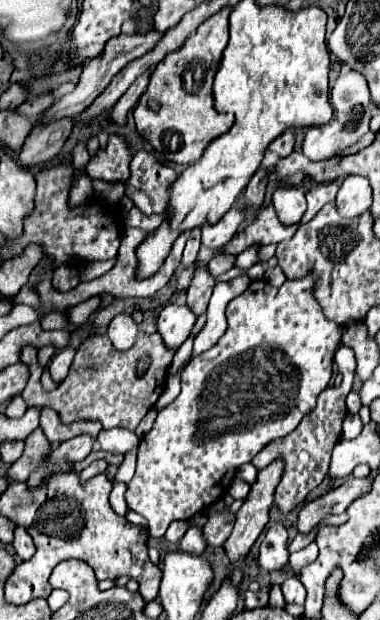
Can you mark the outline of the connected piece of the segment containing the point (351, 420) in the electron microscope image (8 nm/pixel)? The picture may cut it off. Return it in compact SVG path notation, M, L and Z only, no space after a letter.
M347 414L345 422L343 422L343 438L355 438L363 428L363 422L359 418L359 414Z

